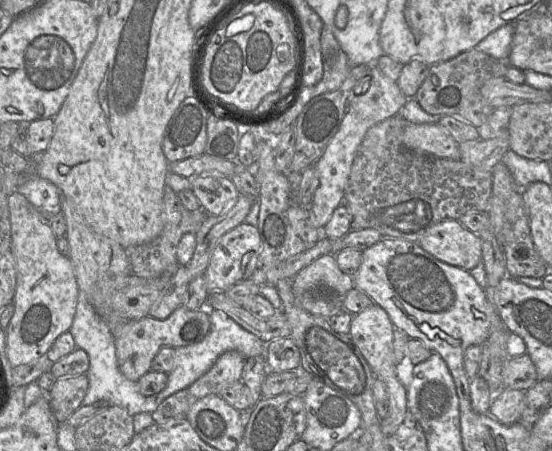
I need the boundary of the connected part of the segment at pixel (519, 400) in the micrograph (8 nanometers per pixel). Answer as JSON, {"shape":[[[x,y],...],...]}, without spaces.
{"shape":[[[504,389],[494,394],[488,414],[503,425],[518,422],[525,409],[525,391]]]}

